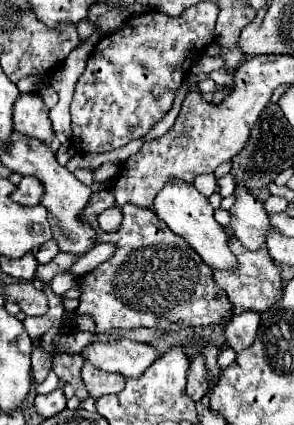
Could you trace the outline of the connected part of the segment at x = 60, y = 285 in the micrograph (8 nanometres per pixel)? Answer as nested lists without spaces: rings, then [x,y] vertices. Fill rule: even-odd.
[[[60,273],[53,278],[51,288],[55,294],[62,296],[75,285],[77,279],[78,277],[71,273]]]

